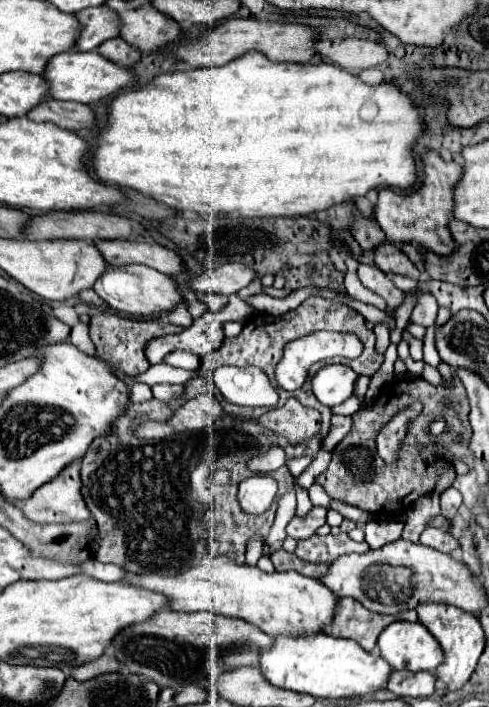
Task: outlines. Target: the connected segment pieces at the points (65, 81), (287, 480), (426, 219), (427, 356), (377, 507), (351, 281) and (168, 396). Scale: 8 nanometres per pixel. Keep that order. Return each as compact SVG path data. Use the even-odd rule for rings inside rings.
M76 49L52 57L48 67L46 67L44 77L50 81L50 87L52 87L50 97L52 99L78 101L78 103L86 103L86 105L98 103L98 101L102 101L106 97L112 97L112 95L132 87L134 81L136 81L134 73L130 73L128 69L104 59L96 51L84 53L84 51L76 51Z
M286 465L280 467L280 469L276 469L276 471L272 471L270 475L278 481L278 487L280 487L278 497L284 495L284 493L288 493L288 491L292 491L292 487L294 487L294 485L292 485L292 475L290 475L290 471L288 471Z
M428 151L424 157L424 187L414 195L402 197L392 189L380 189L376 205L376 221L392 243L416 243L422 249L430 249L440 257L454 253L454 239L450 237L448 221L454 217L454 187L462 179L462 167L454 161L444 161L436 151Z
M428 327L426 335L424 335L424 363L438 365L440 361L442 359L438 357L438 351L436 351L436 345L434 345L434 327Z
M452 377L452 385L446 387L446 383L442 381L440 385L432 385L424 379L400 379L394 381L392 391L382 393L382 397L368 409L360 409L358 413L354 413L354 427L352 431L332 449L332 463L328 465L328 469L316 477L316 481L326 489L326 493L332 499L344 501L348 505L354 505L358 509L364 509L368 513L380 513L380 511L388 511L388 513L402 513L406 509L410 509L410 499L416 501L418 497L426 495L426 475L428 475L428 491L432 491L436 487L436 481L440 477L440 473L444 469L448 469L452 465L454 459L462 459L464 463L472 463L472 455L468 451L468 441L472 437L472 429L470 429L470 421L468 421L468 413L470 413L470 405L466 401L466 391L462 381L458 381L458 377ZM450 397L454 403L450 407L444 407L444 399ZM414 401L424 401L424 419L414 421L410 427L410 433L404 439L402 451L400 451L400 459L396 465L386 465L378 453L376 453L376 437L380 433L380 429L402 409L406 409L408 405L412 405ZM446 411L462 411L454 417L454 441L446 443L446 453L438 455L436 449L444 447L442 439L430 435L428 427L434 419L438 417L446 417Z
M347 257L346 259L346 267L347 267L347 277L348 282L344 282L344 287L348 295L352 298L364 302L366 304L371 304L377 307L380 310L386 309L385 300L369 289L365 288L360 279L358 279L358 273L356 273L356 269L358 269L358 261L356 259L352 259L352 257Z
M156 384L152 387L154 397L160 401L172 401L178 399L184 393L184 385L178 384Z

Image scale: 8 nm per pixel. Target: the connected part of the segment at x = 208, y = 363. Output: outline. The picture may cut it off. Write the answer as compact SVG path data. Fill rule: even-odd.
M308 297L300 307L274 317L274 315L266 315L266 313L258 313L254 315L242 329L242 333L234 339L224 339L222 347L218 351L214 351L208 355L201 357L201 365L198 370L199 376L203 377L207 372L213 371L221 365L232 365L238 367L246 367L246 365L256 365L264 371L274 371L278 359L282 357L282 349L286 343L302 337L302 335L310 335L314 331L322 331L322 329L340 329L344 333L356 333L358 339L364 345L362 355L354 361L350 361L350 366L359 375L372 376L382 365L384 355L376 353L375 341L376 337L372 331L368 331L362 315L354 309L350 309L344 303L332 301L332 299L322 299L322 297Z

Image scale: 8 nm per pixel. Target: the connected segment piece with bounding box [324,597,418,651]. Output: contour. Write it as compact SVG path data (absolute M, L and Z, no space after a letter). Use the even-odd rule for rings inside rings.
M340 599L334 621L324 629L332 637L352 639L366 651L372 651L378 635L394 621L418 621L416 611L402 611L396 615L380 615L362 607L354 599Z

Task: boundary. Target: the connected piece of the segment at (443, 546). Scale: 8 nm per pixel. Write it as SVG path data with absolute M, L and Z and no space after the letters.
M428 527L422 537L420 537L420 543L422 545L428 545L436 551L442 551L442 553L452 553L452 551L458 551L460 549L460 543L444 529L436 529L436 527Z

